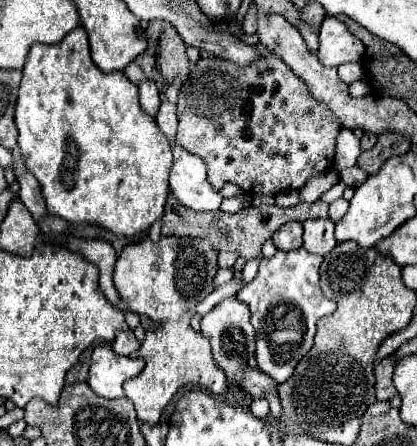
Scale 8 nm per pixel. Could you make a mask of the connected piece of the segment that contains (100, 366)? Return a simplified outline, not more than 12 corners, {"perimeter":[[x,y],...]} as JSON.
{"perimeter":[[108,346],[92,352],[88,384],[102,398],[122,398],[122,384],[144,370],[142,358]]}

